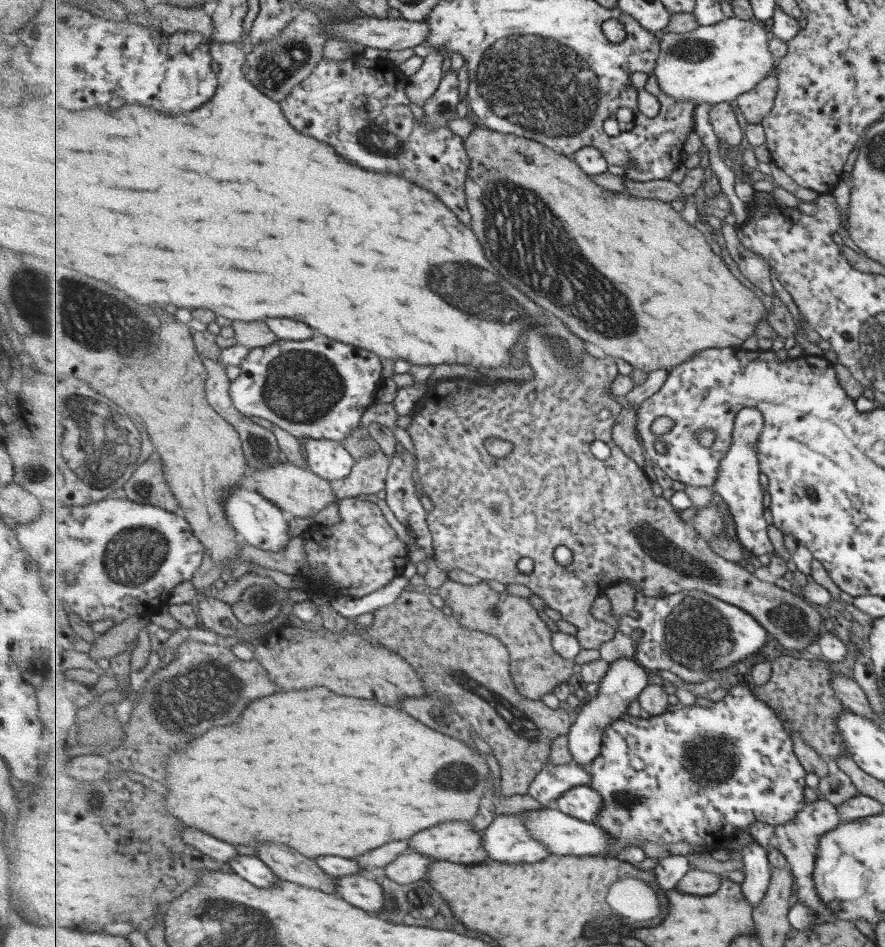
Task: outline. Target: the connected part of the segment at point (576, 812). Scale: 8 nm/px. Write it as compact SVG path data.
M577 786L558 798L555 801L555 808L569 816L593 823L599 816L599 812L605 808L605 801L603 801L603 795L593 787Z

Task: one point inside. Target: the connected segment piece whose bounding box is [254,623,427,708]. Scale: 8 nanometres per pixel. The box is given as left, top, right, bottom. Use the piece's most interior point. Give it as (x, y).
(294, 657)

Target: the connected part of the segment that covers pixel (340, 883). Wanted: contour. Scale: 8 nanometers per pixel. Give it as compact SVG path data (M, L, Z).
M351 874L335 877L336 894L349 901L357 908L365 909L372 914L381 913L385 908L385 889L372 877Z

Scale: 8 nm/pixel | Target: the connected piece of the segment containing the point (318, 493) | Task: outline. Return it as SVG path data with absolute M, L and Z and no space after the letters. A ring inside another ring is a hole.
M284 458L275 468L269 468L269 470L248 468L247 474L257 482L257 492L273 501L282 510L291 512L297 518L310 519L311 516L319 514L321 510L325 510L327 506L331 506L337 500L329 480L321 478L309 468L293 464L284 460Z

